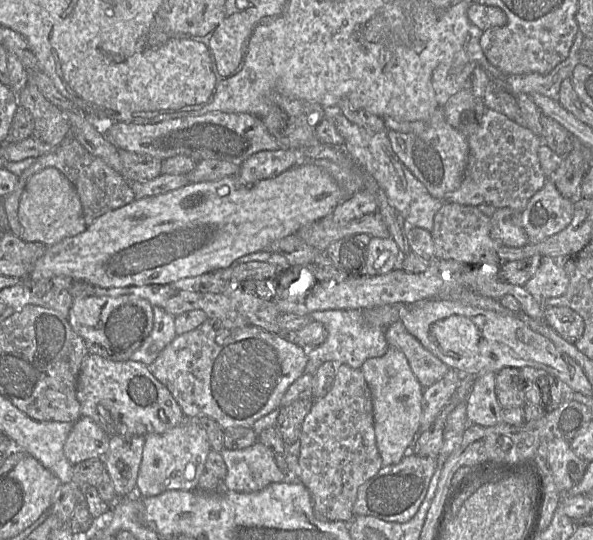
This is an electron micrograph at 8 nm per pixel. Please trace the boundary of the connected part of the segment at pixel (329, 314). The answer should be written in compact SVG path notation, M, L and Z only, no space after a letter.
M365 309L324 310L309 314L312 321L320 322L327 331L327 337L321 344L307 349L307 364L304 373L314 375L325 362L345 364L353 369L361 369L370 358L382 357L388 350L385 328L369 324L364 316Z

